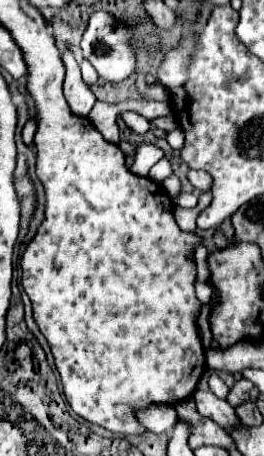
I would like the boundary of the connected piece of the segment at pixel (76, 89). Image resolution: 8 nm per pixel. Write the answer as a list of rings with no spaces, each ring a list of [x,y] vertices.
[[[66,51],[62,55],[64,67],[66,67],[66,81],[64,81],[64,95],[68,99],[68,105],[72,109],[72,113],[84,117],[90,113],[92,105],[96,103],[92,91],[88,89],[88,85],[84,85],[82,75],[80,75],[80,67],[72,55],[72,51]]]

